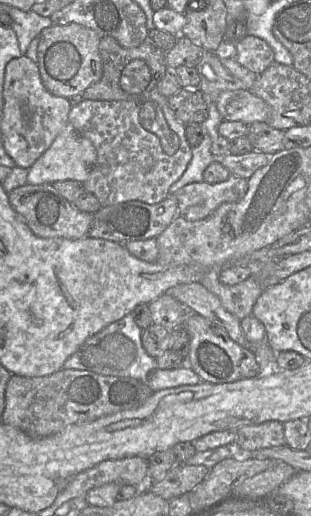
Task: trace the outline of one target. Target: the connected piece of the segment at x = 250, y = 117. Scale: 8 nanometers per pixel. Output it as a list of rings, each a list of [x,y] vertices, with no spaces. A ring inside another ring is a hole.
[[[228,90],[222,92],[217,101],[217,109],[227,121],[240,121],[246,125],[265,122],[269,117],[267,103],[250,90]]]

